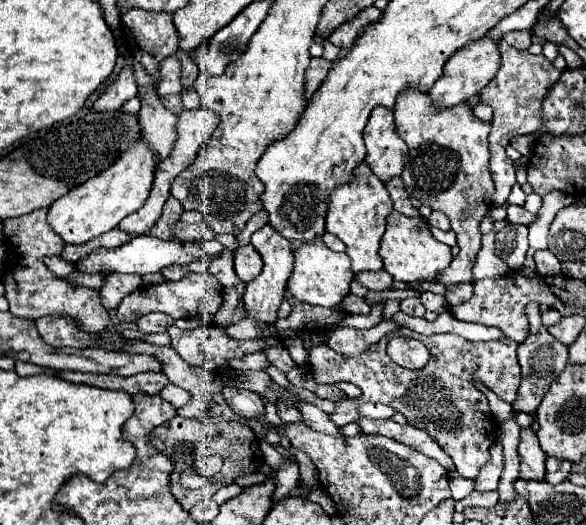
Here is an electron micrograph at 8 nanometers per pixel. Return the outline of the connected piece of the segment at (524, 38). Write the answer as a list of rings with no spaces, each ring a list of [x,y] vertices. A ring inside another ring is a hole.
[[[514,30],[514,32],[504,34],[504,42],[508,42],[514,48],[520,48],[520,50],[526,50],[532,44],[530,38],[532,38],[530,30]]]

